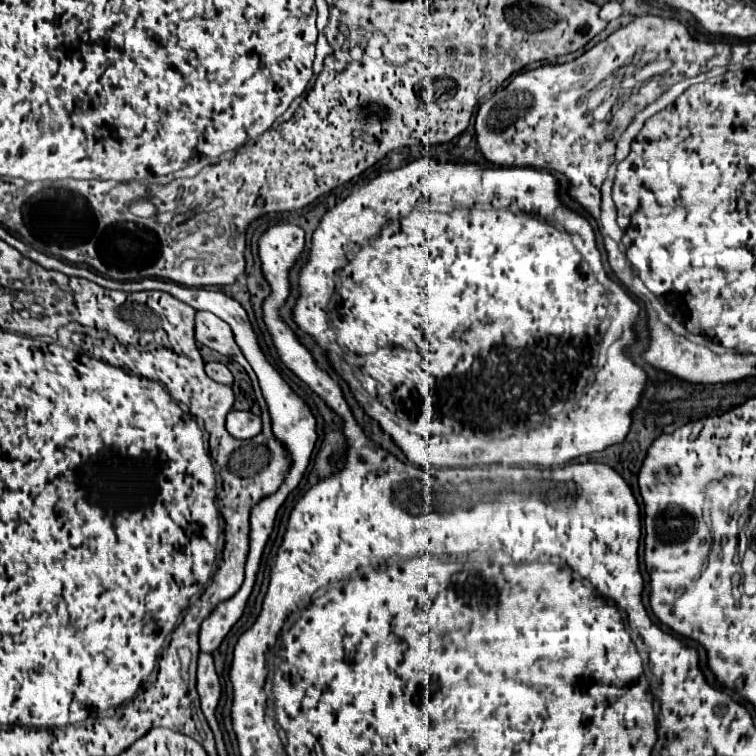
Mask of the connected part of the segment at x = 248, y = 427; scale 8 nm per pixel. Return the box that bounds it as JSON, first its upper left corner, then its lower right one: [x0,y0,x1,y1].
[226,411,262,439]

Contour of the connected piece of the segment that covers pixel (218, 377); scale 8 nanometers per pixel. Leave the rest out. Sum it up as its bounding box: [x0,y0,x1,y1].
[206,363,234,385]

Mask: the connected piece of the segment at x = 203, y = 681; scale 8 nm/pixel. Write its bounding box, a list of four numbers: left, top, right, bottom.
[198,653,220,733]

